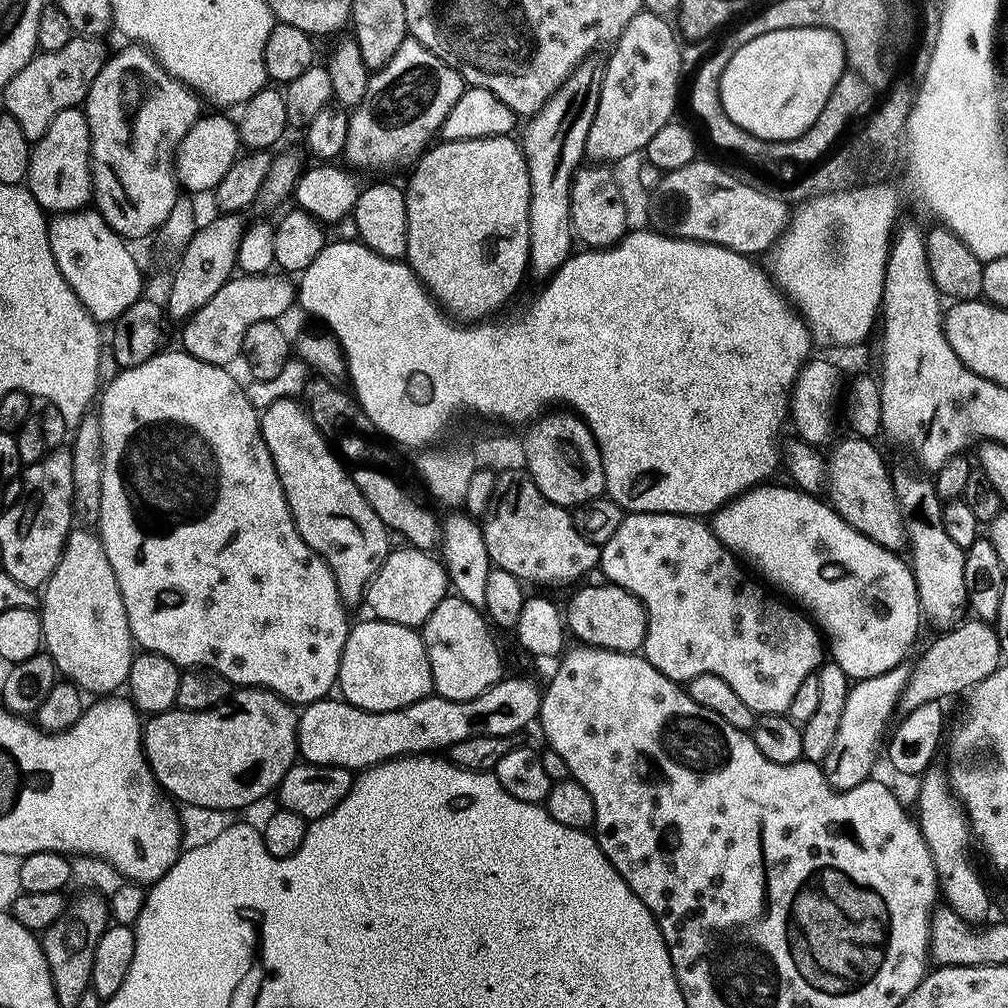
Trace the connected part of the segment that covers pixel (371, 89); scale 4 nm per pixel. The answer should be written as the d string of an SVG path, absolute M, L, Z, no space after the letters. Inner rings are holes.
M406 38L402 42L402 46L398 46L398 50L394 50L394 56L390 58L390 62L386 62L386 66L375 69L368 77L368 85L364 90L364 97L361 101L351 109L348 118L348 133L346 134L346 146L342 153L343 159L348 159L347 163L353 169L356 168L396 168L399 164L411 165L433 143L432 135L435 137L439 133L441 126L444 125L446 114L450 114L450 110L454 106L454 102L458 102L458 98L463 94L466 87L465 80L455 72L448 64L443 64L439 57L435 55L433 49L422 46L422 42Z

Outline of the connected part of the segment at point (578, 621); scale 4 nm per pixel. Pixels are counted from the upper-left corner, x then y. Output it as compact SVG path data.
M599 582L580 588L568 600L566 628L577 636L581 645L589 648L609 648L615 652L636 652L643 649L648 625L644 604L634 594L616 584Z

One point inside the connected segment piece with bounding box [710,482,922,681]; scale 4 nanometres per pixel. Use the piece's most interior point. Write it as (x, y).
(864, 600)

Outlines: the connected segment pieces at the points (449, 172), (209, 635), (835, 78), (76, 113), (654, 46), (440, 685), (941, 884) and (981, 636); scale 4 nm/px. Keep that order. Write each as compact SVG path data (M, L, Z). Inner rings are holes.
M506 135L437 143L415 161L412 177L404 188L408 219L407 263L412 265L425 288L456 318L484 318L495 313L492 311L511 298L524 278L524 271L527 273L530 268L530 170L523 147L512 139L511 135Z
M160 350L141 365L117 371L117 376L103 385L98 396L104 447L102 514L98 535L106 550L106 558L110 558L110 566L114 566L114 578L118 578L118 590L126 606L133 641L143 651L164 655L184 670L197 666L211 668L225 676L233 686L266 688L293 706L313 704L316 700L325 699L331 693L328 691L337 687L340 659L350 629L350 621L344 613L347 612L346 605L340 601L334 574L326 562L310 550L302 534L298 534L282 482L274 470L270 450L260 436L258 408L248 401L247 394L236 385L235 378L228 371L227 367L207 364L183 350Z
M791 28L746 42L726 63L720 78L721 104L730 119L763 140L793 140L810 130L826 98L845 75L845 44L825 28Z
M83 107L62 110L62 114L50 122L46 134L32 144L26 186L48 214L77 212L92 200L90 126Z
M642 10L634 14L634 18L630 18L622 34L611 45L612 53L607 53L598 110L594 114L594 122L590 122L590 130L584 143L584 156L589 161L624 160L635 152L643 153L650 138L654 138L654 134L673 119L676 95L680 92L681 41L678 39L677 29L671 23L668 25L658 13L648 11Z
M449 594L434 606L430 618L424 620L422 635L435 695L447 700L478 698L478 694L502 679L500 652L491 631L485 613L460 596Z
M930 767L926 772L924 772L922 779L920 781L920 797L916 800L916 808L920 811L920 816L918 815L918 823L920 825L920 832L924 836L924 841L928 844L928 849L930 850L930 854L932 855L932 861L934 862L934 870L936 871L936 883L938 885L939 891L942 893L942 900L947 907L951 908L953 911L957 912L961 918L969 922L984 922L988 919L988 907L991 906L992 900L988 897L988 890L984 886L983 882L980 881L980 876L976 873L976 868L972 865L972 860L968 857L968 840L970 844L970 829L968 827L968 818L964 814L964 809L960 807L959 803L954 799L947 781L947 775L940 769L940 771L936 770L937 767Z
M968 618L961 621L958 625L950 628L948 631L940 634L938 637L919 658L918 662L913 664L909 671L909 676L905 687L903 688L897 702L897 713L905 715L918 706L928 703L929 701L943 701L944 698L956 694L963 693L973 685L986 678L994 669L998 668L1002 662L1002 657L999 650L999 640L997 638L996 629L987 621Z

